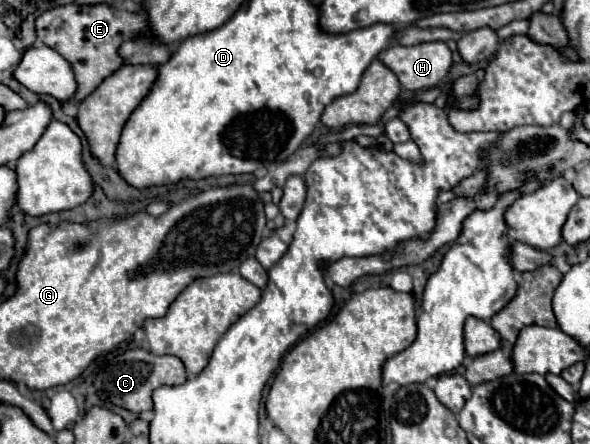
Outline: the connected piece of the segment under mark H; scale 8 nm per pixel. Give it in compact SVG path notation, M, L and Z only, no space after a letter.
M424 42L424 44L416 44L416 46L392 44L390 48L386 48L378 54L378 60L396 74L396 78L400 80L404 90L420 92L420 90L428 90L428 88L434 88L434 86L440 86L446 82L446 74L452 64L452 52L444 42Z

